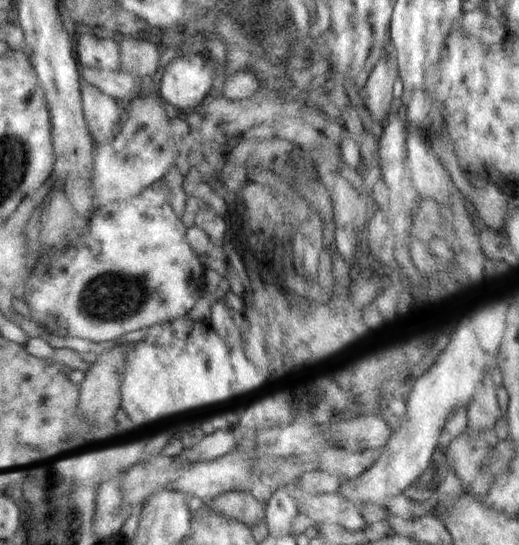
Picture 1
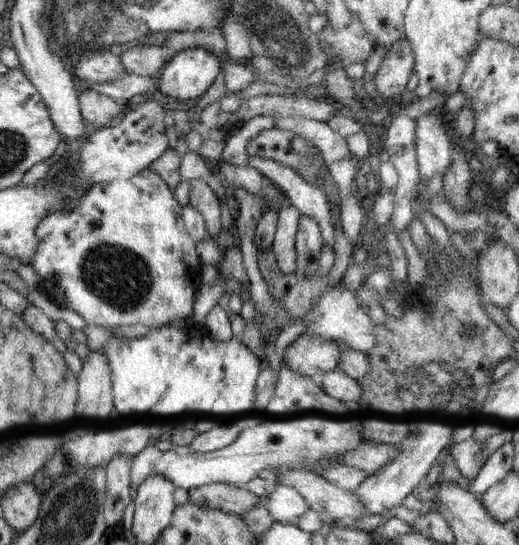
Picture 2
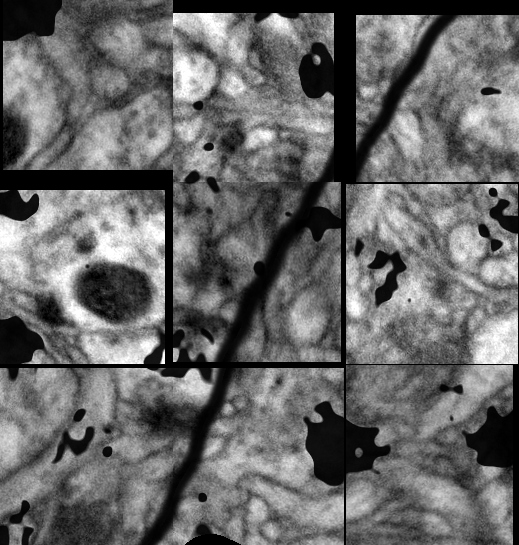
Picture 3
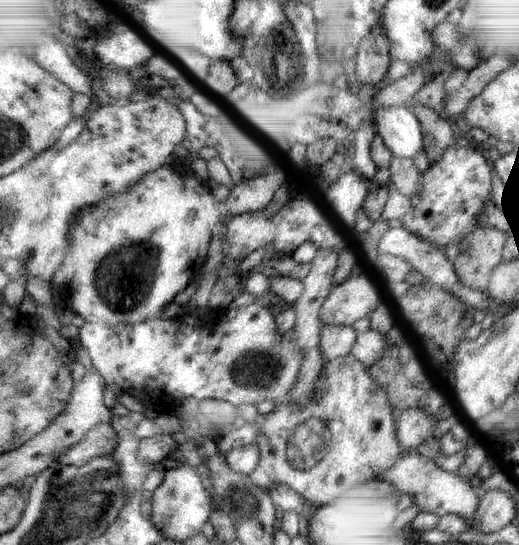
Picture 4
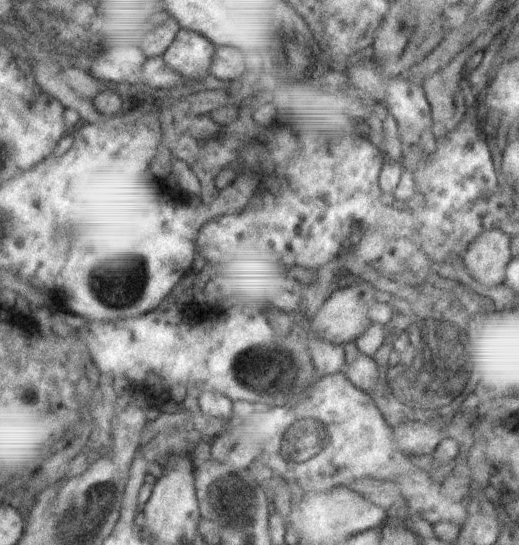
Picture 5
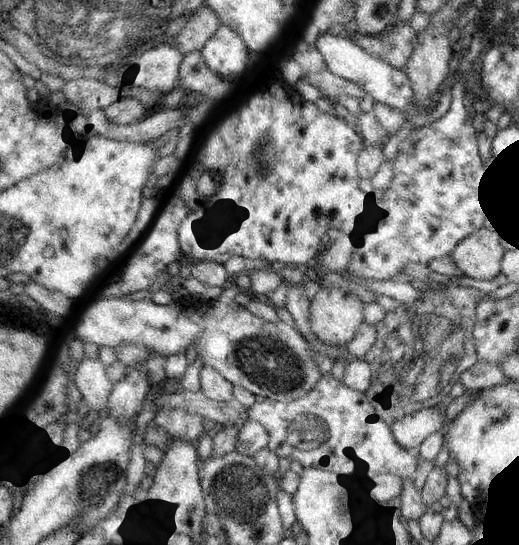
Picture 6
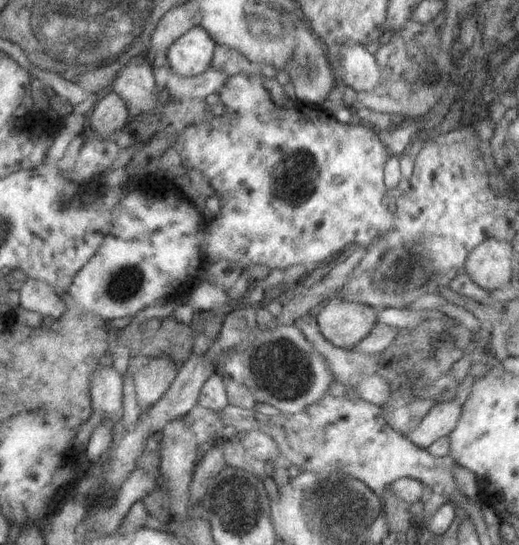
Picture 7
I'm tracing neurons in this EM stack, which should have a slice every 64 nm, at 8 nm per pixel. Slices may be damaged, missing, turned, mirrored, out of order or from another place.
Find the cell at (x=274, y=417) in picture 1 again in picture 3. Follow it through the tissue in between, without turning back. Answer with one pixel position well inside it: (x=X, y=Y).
(x=287, y=393)

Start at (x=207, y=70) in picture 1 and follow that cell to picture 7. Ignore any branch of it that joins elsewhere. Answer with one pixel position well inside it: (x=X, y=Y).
(x=193, y=53)

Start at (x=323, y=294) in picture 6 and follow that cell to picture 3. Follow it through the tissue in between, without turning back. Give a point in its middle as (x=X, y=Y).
(x=307, y=321)

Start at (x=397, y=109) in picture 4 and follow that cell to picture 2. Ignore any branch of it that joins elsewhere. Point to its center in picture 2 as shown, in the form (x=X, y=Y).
(x=435, y=153)

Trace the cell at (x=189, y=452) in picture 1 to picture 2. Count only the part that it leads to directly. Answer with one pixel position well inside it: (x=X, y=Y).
(x=218, y=437)

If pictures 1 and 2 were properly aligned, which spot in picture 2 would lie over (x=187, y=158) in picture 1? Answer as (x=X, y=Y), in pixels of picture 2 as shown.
(x=185, y=143)

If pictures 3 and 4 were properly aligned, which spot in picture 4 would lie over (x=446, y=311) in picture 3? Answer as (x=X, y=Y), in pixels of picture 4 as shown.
(x=439, y=331)

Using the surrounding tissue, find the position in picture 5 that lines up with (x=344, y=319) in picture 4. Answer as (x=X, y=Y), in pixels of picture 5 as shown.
(x=333, y=338)

